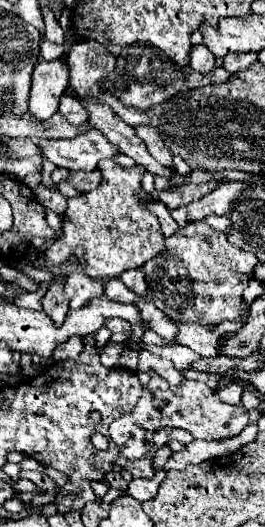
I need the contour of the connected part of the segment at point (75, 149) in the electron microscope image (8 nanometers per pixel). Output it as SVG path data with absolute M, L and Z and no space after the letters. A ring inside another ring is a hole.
M89 128L87 132L75 136L75 138L61 138L61 140L49 140L49 138L29 138L39 150L41 156L49 162L53 162L59 168L67 170L95 170L97 162L103 158L115 158L119 154L117 146L113 146L99 130Z

